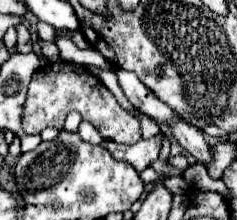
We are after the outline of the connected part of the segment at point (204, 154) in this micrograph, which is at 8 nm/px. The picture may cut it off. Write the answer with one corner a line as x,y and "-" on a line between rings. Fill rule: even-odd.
177,122
175,126
171,126
173,136
177,138
177,142
201,164
209,166
213,162
213,154
211,154
211,146
205,142
203,132
197,130
195,126
187,124
187,122

